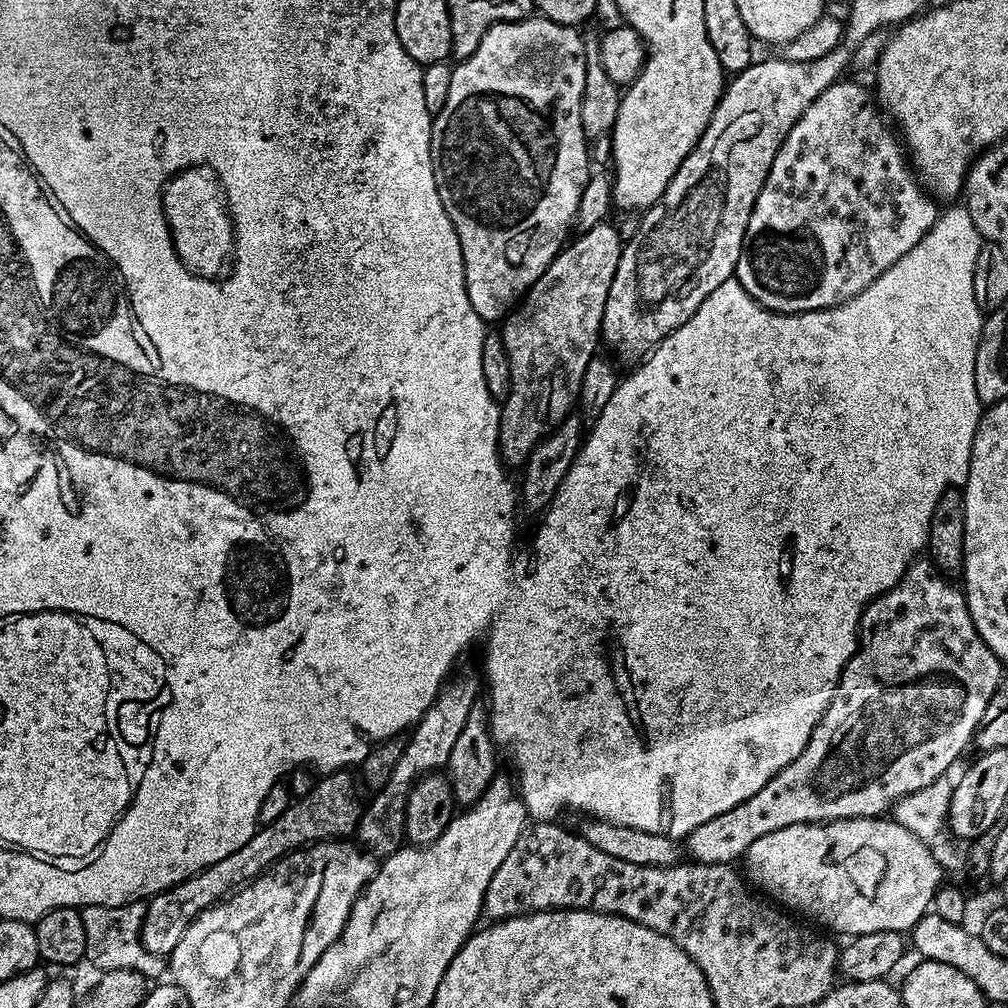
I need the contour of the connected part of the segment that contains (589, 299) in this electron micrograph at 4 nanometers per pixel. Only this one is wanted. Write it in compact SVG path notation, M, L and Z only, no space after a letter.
M605 222L580 232L577 237L576 241L573 239L565 243L542 278L534 282L534 286L528 289L524 299L508 313L502 324L506 358L510 358L510 390L500 410L500 458L512 470L525 464L536 443L557 428L573 411L580 394L582 374L586 374L590 358L597 355L596 343L599 345L602 340L600 327L606 310L606 298L610 294L610 282L614 282L620 261L622 236L620 240L619 230L612 222Z

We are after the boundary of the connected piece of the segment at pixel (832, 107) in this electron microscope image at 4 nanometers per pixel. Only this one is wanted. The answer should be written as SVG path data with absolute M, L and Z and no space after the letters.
M837 82L831 84L826 90L822 90L822 94L818 94L818 98L814 98L814 102L810 102L810 106L806 106L806 110L800 115L798 122L794 122L794 126L786 134L782 146L776 151L776 157L770 166L766 182L752 207L750 222L746 226L744 245L736 263L734 276L739 280L740 285L769 312L813 312L846 303L862 290L866 290L866 286L870 286L870 282L874 282L882 273L890 270L890 266L894 266L894 262L898 262L898 258L902 258L902 254L910 254L910 250L914 250L914 246L918 246L918 242L922 242L922 238L930 230L930 226L934 226L938 215L937 201L933 200L918 183L913 169L906 159L906 149L899 135L893 131L889 121L882 115L881 109L874 103L869 89L867 92L860 84L844 83Z

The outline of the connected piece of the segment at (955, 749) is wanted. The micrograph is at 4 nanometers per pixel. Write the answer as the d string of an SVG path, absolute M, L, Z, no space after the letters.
M920 558L910 565L904 577L892 589L865 606L860 619L856 652L850 658L850 662L846 662L840 681L836 684L834 698L830 706L826 706L826 714L822 714L818 726L814 726L810 742L806 742L806 750L802 750L802 754L798 754L798 758L794 758L790 766L786 766L778 775L770 778L770 782L766 782L766 786L762 786L762 790L758 790L754 798L746 798L746 802L734 806L734 810L726 810L726 814L718 814L718 818L710 818L710 822L702 822L702 826L695 828L686 838L687 855L689 852L692 855L689 857L695 863L735 865L757 838L763 838L773 830L782 830L786 826L823 824L829 820L849 820L867 816L883 817L897 800L930 786L930 782L934 782L949 771L948 767L973 743L973 736L982 725L987 703L990 702L1002 677L1000 659L994 654L994 650L990 650L990 646L986 646L986 642L982 642L974 626L974 618L970 618L970 610L963 591L952 584L955 583L950 582L949 577L943 572L939 572L931 560Z

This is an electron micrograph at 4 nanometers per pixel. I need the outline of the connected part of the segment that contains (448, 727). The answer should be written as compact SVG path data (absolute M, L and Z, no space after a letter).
M455 676L445 683L430 710L426 710L423 718L411 729L402 758L391 771L389 781L371 797L373 800L369 804L367 801L360 813L355 835L360 835L359 843L377 857L389 856L401 847L410 790L422 777L439 773L447 765L450 750L454 750L454 742L458 742L458 734L462 734L462 726L466 726L466 718L470 718L470 710L477 707L476 695L480 692L480 684L482 688L481 677Z

